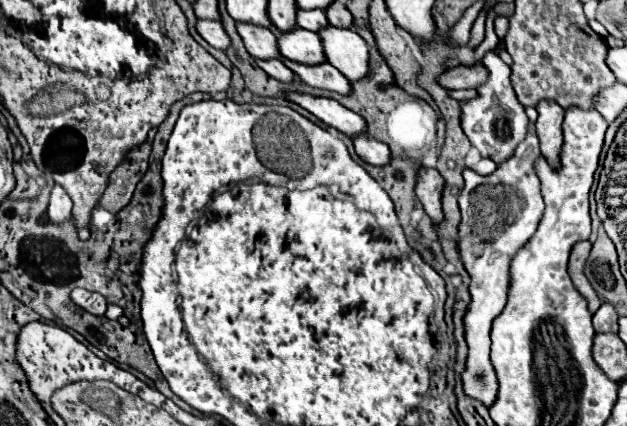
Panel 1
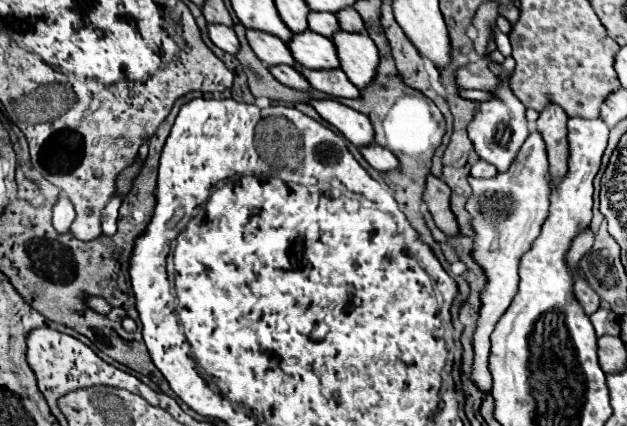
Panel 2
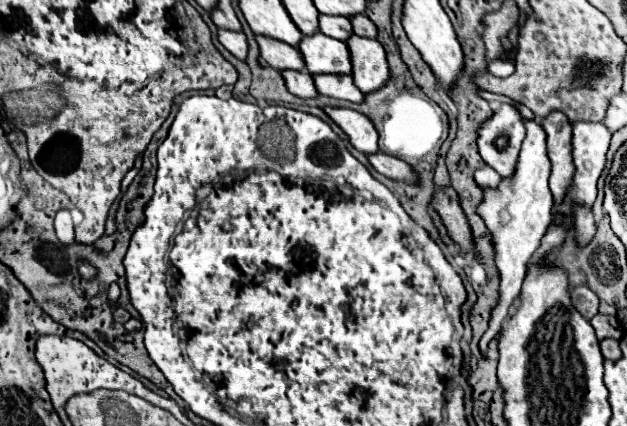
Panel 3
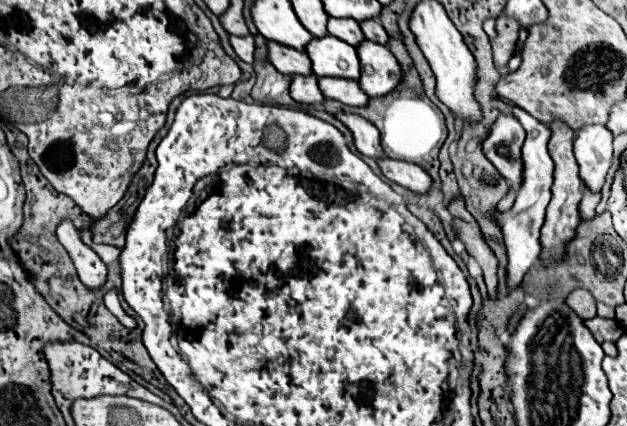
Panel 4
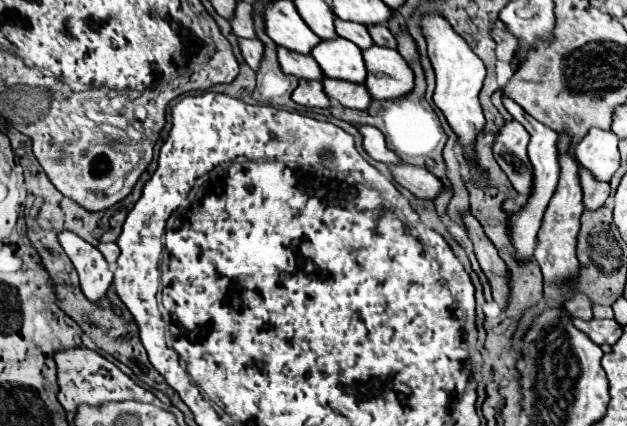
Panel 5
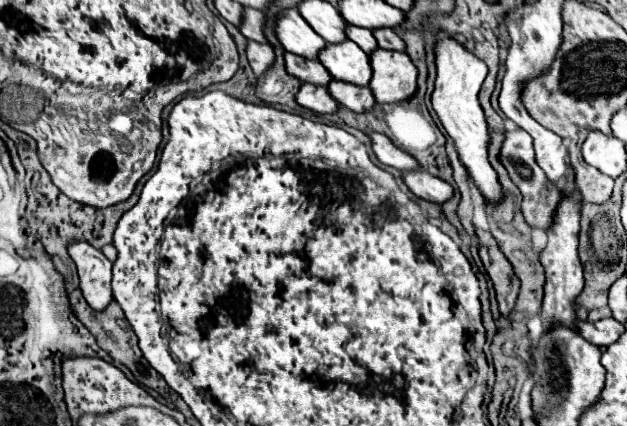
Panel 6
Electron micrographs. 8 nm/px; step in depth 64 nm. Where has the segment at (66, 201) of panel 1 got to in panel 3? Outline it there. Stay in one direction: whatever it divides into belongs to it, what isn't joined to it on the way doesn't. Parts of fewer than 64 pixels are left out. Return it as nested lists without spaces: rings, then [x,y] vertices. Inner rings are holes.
[[[70,208],[58,210],[58,214],[54,218],[54,230],[56,230],[56,236],[60,242],[74,244],[74,224],[72,224],[72,216],[70,216]]]

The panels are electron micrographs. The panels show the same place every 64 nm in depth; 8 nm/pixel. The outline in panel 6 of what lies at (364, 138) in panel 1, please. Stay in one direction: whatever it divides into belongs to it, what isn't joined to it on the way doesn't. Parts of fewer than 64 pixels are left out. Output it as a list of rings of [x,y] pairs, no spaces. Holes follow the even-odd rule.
[[[410,170],[410,172],[402,172],[402,180],[404,184],[410,188],[410,192],[422,200],[430,200],[430,202],[446,202],[452,196],[452,186],[436,176],[432,176],[426,170]]]

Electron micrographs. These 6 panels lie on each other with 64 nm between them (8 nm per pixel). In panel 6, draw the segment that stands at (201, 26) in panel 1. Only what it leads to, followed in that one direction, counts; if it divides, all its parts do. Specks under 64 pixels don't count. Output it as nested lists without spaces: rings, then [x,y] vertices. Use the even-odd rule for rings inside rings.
[[[248,40],[246,56],[248,56],[250,68],[254,70],[256,76],[264,74],[272,66],[272,62],[274,62],[272,48],[268,44],[260,44],[260,42],[254,42],[254,40]]]

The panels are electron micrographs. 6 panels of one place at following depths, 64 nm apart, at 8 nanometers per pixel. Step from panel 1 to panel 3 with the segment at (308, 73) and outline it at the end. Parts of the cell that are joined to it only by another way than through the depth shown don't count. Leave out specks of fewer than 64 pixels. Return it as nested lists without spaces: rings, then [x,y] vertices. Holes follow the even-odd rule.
[[[320,74],[312,76],[316,90],[324,96],[332,96],[338,100],[350,100],[350,102],[362,102],[364,94],[356,88],[352,82],[352,76],[340,76],[340,74]]]

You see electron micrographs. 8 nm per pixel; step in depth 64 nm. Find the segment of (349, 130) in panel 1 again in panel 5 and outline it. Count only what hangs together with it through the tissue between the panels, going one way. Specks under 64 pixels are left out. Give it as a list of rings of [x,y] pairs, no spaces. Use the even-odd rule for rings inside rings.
[[[354,124],[358,128],[358,132],[362,134],[362,148],[366,150],[366,154],[374,160],[380,160],[384,164],[400,164],[402,160],[392,152],[388,150],[386,146],[386,140],[382,136],[382,132],[374,126],[362,126],[362,124]]]

